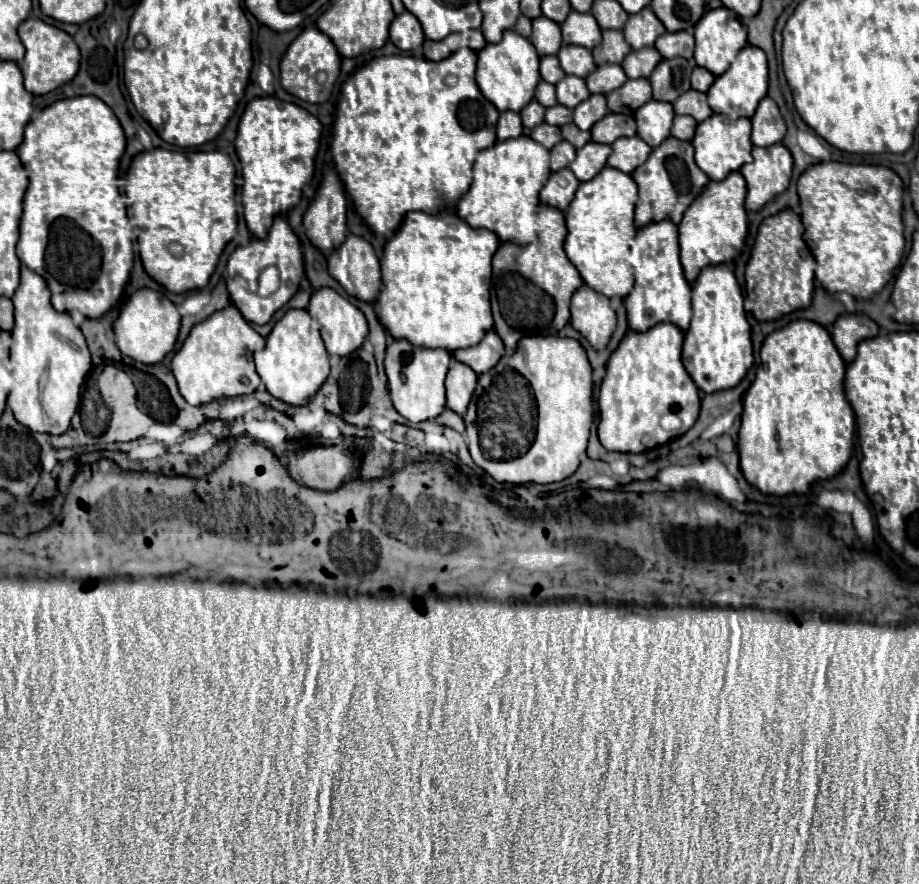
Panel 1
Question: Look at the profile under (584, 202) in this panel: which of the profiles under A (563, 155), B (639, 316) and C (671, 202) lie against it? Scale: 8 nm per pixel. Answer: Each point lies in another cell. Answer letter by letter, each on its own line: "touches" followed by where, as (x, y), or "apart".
A: apart
B: touches (628, 263)
C: touches (636, 200)

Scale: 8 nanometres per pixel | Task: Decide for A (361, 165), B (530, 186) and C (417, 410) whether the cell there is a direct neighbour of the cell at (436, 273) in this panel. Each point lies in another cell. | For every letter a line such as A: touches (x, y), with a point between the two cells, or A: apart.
A: touches (419, 212)
B: touches (477, 227)
C: touches (420, 346)

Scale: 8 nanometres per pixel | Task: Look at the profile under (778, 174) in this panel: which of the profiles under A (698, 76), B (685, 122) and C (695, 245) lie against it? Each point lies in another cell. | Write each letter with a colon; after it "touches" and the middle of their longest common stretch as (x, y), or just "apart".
A: apart
B: apart
C: touches (746, 190)

